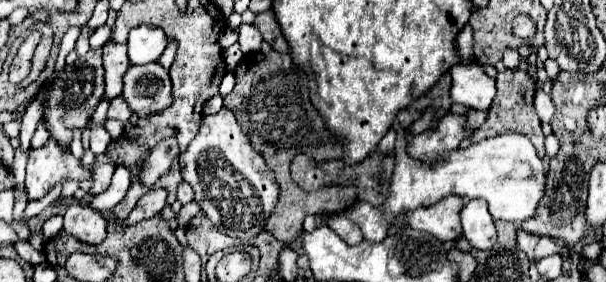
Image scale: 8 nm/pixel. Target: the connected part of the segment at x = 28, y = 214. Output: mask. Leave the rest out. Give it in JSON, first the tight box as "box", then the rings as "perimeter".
{"box":[23,180,66,221],"perimeter":[[[66,180],[57,184],[47,195],[39,200],[29,202],[24,211],[23,221],[39,215],[47,206],[49,206],[56,198],[61,196],[61,190]]]}

